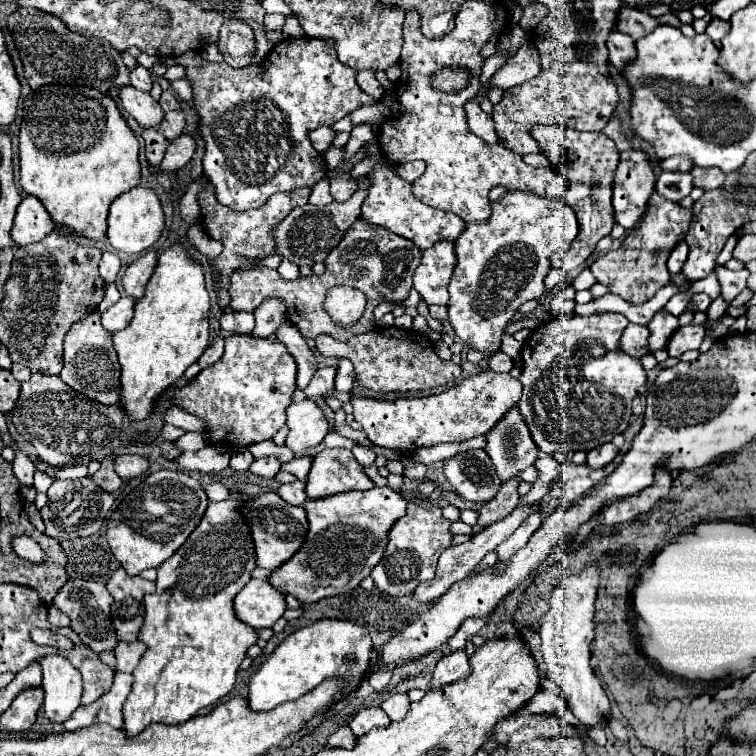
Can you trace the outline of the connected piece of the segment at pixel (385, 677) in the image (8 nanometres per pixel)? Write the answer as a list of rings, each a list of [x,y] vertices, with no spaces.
[[[381,668],[381,670],[374,672],[368,677],[368,682],[375,692],[379,693],[387,689],[391,676],[391,670],[388,668]]]

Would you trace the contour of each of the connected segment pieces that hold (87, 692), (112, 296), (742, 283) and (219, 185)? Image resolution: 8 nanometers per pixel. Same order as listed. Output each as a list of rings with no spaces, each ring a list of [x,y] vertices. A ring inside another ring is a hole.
[[[67,628],[67,638],[75,644],[75,648],[63,652],[63,656],[81,672],[83,684],[81,705],[87,706],[105,692],[109,692],[115,672],[107,664],[103,664],[99,656],[87,644],[83,644],[81,638],[71,628]]]
[[[114,283],[106,285],[105,288],[107,288],[107,289],[105,289],[105,296],[104,296],[102,302],[97,307],[97,311],[100,314],[102,314],[105,310],[107,310],[107,308],[109,308],[113,304],[115,304],[115,302],[117,302],[121,297],[120,293],[116,289],[117,287]]]
[[[715,266],[715,274],[717,274],[717,280],[721,284],[721,298],[729,304],[735,300],[735,296],[747,286],[747,276],[749,272],[743,268],[739,272],[731,272],[729,268],[725,266]]]
[[[285,38],[275,44],[267,56],[269,64],[231,68],[227,62],[211,64],[197,52],[185,52],[173,58],[175,64],[185,66],[185,78],[193,86],[197,112],[201,118],[201,132],[205,140],[203,174],[213,182],[215,196],[231,210],[251,210],[263,206],[267,196],[275,192],[295,192],[299,188],[313,188],[325,176],[323,154],[311,148],[307,130],[317,126],[331,126],[347,112],[373,104],[375,98],[363,94],[355,82],[355,70],[335,58],[335,48],[317,38]]]

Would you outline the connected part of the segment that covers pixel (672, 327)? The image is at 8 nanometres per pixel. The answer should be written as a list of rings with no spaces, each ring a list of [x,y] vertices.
[[[659,310],[653,316],[653,320],[647,324],[647,328],[649,328],[649,344],[647,346],[649,346],[649,352],[653,354],[653,352],[667,346],[671,334],[679,328],[679,322],[677,322],[675,316]]]

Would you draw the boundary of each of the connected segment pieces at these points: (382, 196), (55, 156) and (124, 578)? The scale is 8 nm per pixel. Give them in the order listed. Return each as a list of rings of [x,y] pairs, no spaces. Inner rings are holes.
[[[377,164],[367,174],[367,178],[371,180],[371,186],[369,186],[369,194],[367,194],[365,202],[361,204],[361,216],[365,220],[371,220],[371,224],[385,226],[385,228],[393,230],[395,234],[413,240],[421,250],[427,250],[441,240],[455,242],[455,238],[463,232],[465,222],[457,214],[437,210],[437,208],[423,204],[419,198],[415,198],[413,186],[409,182],[403,182],[399,178],[399,174],[395,172],[395,168]]]
[[[49,84],[49,86],[41,86],[39,90],[31,92],[25,102],[23,102],[23,122],[21,122],[21,134],[19,134],[19,156],[21,156],[21,188],[39,198],[41,204],[45,206],[45,210],[49,212],[51,220],[57,224],[57,226],[65,226],[69,230],[73,230],[75,234],[71,236],[79,236],[79,238],[87,238],[87,240],[95,240],[95,242],[105,242],[107,240],[107,212],[109,212],[109,206],[111,202],[121,196],[123,192],[135,188],[139,184],[139,142],[135,138],[135,134],[131,132],[131,128],[127,126],[127,122],[123,120],[123,116],[119,114],[117,106],[115,106],[115,100],[107,94],[101,94],[99,90],[95,88],[87,88],[87,86],[65,86],[65,84]]]
[[[117,568],[107,582],[107,590],[113,596],[111,620],[117,640],[137,640],[137,632],[145,614],[143,596],[147,592],[155,592],[155,582],[143,580],[141,576],[129,576],[123,568]]]

